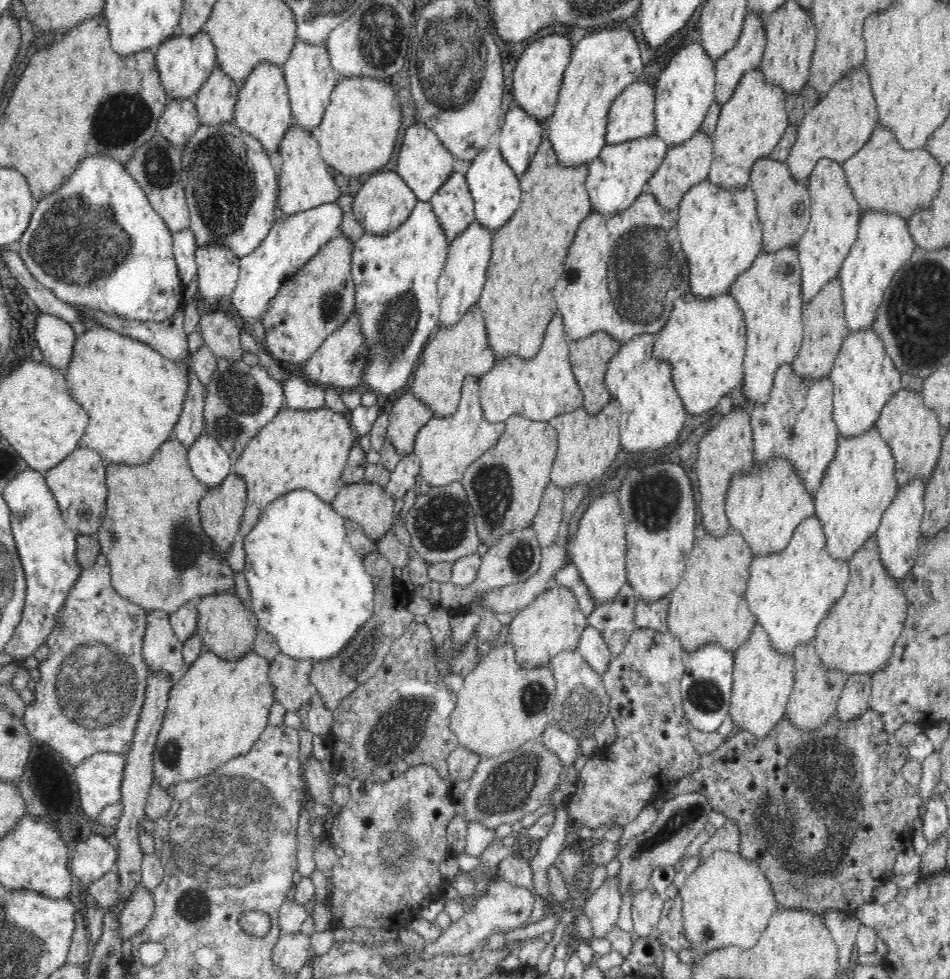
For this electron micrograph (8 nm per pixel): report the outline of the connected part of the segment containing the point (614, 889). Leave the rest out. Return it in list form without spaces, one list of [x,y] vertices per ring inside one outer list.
[[[619,878],[607,879],[603,885],[589,894],[583,902],[582,912],[592,924],[593,938],[606,938],[606,934],[618,922],[622,893]]]

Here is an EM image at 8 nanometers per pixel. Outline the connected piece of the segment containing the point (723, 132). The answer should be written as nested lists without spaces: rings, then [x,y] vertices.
[[[761,67],[744,72],[730,100],[721,106],[716,128],[713,132],[713,159],[709,170],[709,180],[720,188],[744,188],[749,184],[753,164],[760,158],[771,156],[776,144],[789,126],[789,118],[785,107],[786,94],[783,88],[770,84],[764,77]]]

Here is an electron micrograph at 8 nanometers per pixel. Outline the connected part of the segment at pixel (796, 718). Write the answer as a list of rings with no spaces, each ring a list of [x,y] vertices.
[[[798,646],[794,652],[795,684],[786,710],[788,721],[800,731],[816,731],[821,728],[837,712],[840,694],[845,686],[845,674],[833,668],[825,668],[815,648]]]

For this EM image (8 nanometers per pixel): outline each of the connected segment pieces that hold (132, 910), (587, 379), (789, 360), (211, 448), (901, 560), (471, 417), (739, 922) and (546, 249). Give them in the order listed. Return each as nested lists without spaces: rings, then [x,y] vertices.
[[[143,886],[134,890],[117,914],[119,937],[123,941],[135,937],[144,930],[154,911],[153,892]]]
[[[594,332],[590,337],[583,340],[572,341],[569,344],[570,364],[578,386],[583,394],[583,409],[588,414],[596,414],[612,399],[605,385],[608,362],[621,348],[620,342],[612,339],[607,332]]]
[[[797,246],[781,249],[776,253],[764,253],[756,256],[752,267],[744,272],[734,285],[730,293],[742,309],[746,323],[746,350],[743,366],[743,394],[751,404],[766,404],[772,390],[776,369],[780,364],[793,364],[793,360],[800,351],[803,340],[803,300],[801,268]]]
[[[202,432],[187,450],[187,459],[193,475],[207,488],[213,490],[232,472],[229,454],[208,433]]]
[[[920,479],[909,481],[908,485],[900,487],[892,504],[884,510],[880,526],[876,532],[876,539],[879,546],[880,556],[883,560],[886,572],[895,578],[902,581],[906,575],[910,573],[918,558],[919,541],[921,538],[921,522],[924,516],[924,494],[925,482]]]
[[[473,375],[466,376],[456,412],[452,416],[432,416],[416,433],[413,452],[419,458],[419,474],[430,488],[461,483],[468,464],[478,460],[488,448],[496,445],[496,440],[502,436],[504,429],[505,423],[492,424],[486,420],[480,404],[478,379]]]
[[[720,849],[713,852],[697,866],[693,873],[687,876],[683,886],[679,889],[678,895],[683,902],[684,934],[691,944],[691,948],[688,949],[692,952],[693,960],[706,956],[710,950],[718,950],[718,948],[726,948],[726,946],[752,948],[768,926],[770,917],[779,908],[772,885],[759,864],[744,858],[740,853]]]
[[[544,136],[540,148],[532,158],[526,172],[520,176],[519,183],[522,188],[522,202],[516,210],[516,216],[498,230],[498,236],[492,244],[492,260],[486,274],[486,286],[482,289],[478,305],[482,311],[485,327],[488,330],[490,346],[496,354],[496,358],[508,358],[512,356],[528,359],[536,356],[542,347],[546,328],[554,312],[556,302],[552,296],[552,288],[562,274],[564,258],[568,254],[568,248],[574,240],[576,228],[580,222],[592,212],[589,194],[586,189],[587,165],[582,164],[578,168],[568,168],[559,163],[556,153],[552,148],[549,138]]]

